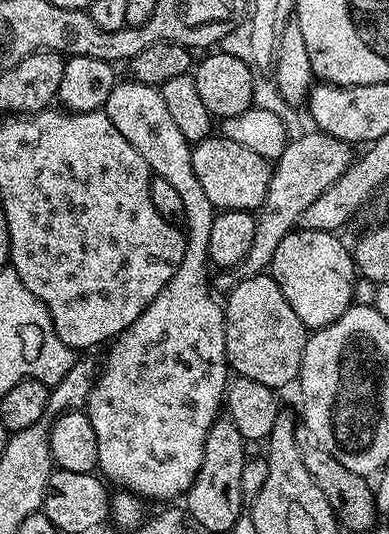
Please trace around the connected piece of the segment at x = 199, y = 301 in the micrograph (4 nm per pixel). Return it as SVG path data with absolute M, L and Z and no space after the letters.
M135 80L117 81L103 112L110 116L110 124L114 124L114 128L118 128L118 132L122 132L122 136L126 136L126 140L130 140L138 152L142 152L153 175L166 180L170 188L178 191L186 207L183 220L186 245L178 272L174 272L166 288L158 292L156 299L144 309L138 320L134 320L132 327L123 330L107 347L108 359L102 362L102 369L97 373L86 407L90 424L94 424L94 436L98 436L99 473L109 483L117 482L117 487L129 490L131 494L139 494L145 500L157 498L164 502L179 494L180 497L187 495L194 484L198 468L202 468L206 432L210 432L216 419L221 417L222 403L230 381L224 308L219 301L216 303L212 299L212 290L208 287L210 227L214 225L218 211L210 204L198 176L194 176L192 146L186 136L182 136L178 124L174 124L174 119L166 109L166 100L162 100L157 87Z

